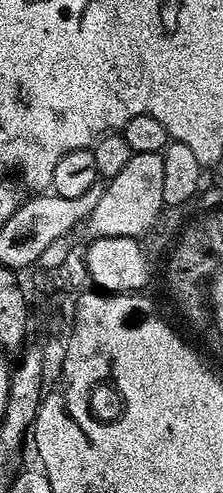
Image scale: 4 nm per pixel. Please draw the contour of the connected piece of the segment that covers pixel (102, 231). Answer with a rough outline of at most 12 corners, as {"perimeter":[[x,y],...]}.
{"perimeter":[[132,154],[106,182],[92,236],[143,237],[158,224],[162,154]]}

